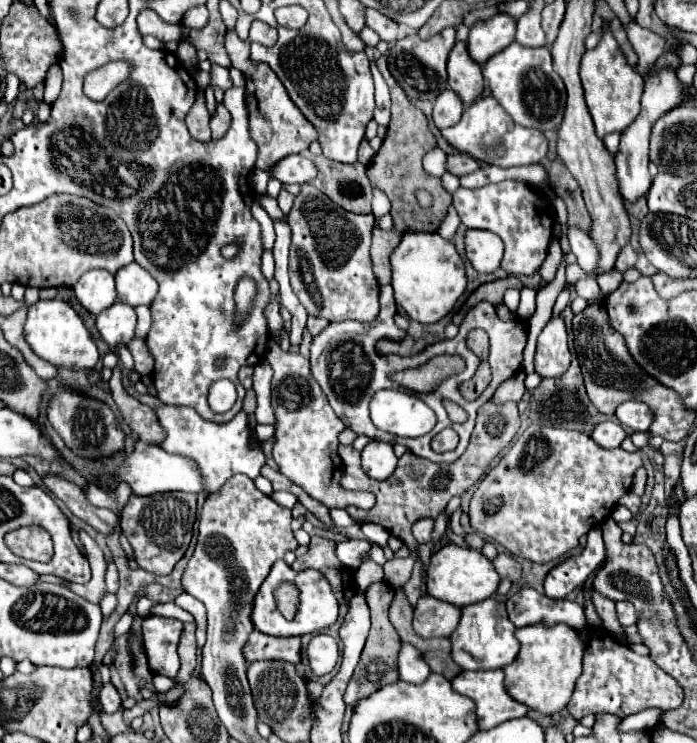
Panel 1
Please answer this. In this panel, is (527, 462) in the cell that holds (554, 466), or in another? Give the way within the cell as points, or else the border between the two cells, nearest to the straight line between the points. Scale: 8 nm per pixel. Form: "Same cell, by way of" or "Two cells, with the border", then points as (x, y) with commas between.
Same cell, by way of (541, 466)

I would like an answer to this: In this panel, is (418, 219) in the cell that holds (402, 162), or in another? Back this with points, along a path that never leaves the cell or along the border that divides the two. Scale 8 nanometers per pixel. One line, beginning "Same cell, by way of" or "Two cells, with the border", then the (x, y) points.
Same cell, by way of (407, 191)

